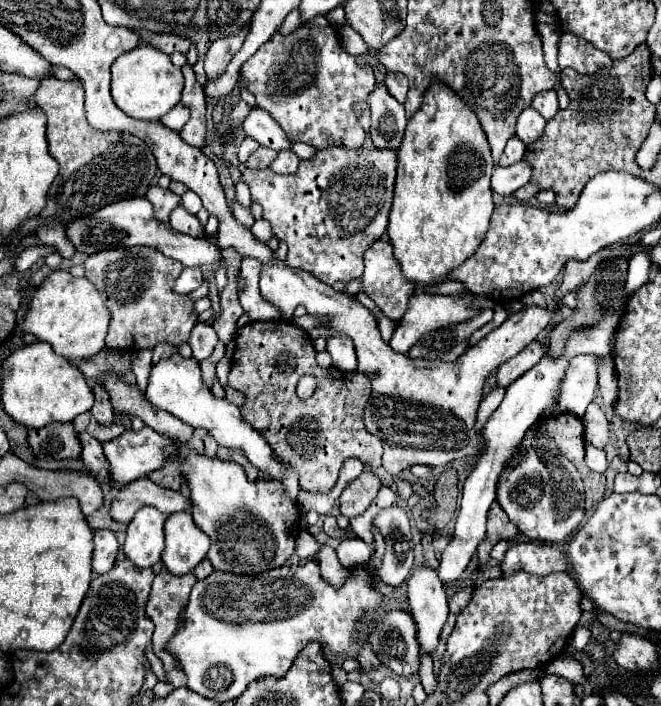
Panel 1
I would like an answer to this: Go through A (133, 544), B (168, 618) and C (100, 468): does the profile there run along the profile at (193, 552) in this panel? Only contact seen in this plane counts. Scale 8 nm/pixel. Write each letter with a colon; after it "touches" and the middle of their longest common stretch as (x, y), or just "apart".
A: touches (163, 538)
B: touches (176, 574)
C: apart

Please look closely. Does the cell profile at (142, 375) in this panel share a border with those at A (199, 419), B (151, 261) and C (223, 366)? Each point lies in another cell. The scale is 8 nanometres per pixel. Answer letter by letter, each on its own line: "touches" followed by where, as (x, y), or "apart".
A: touches (148, 377)
B: touches (142, 349)
C: apart

